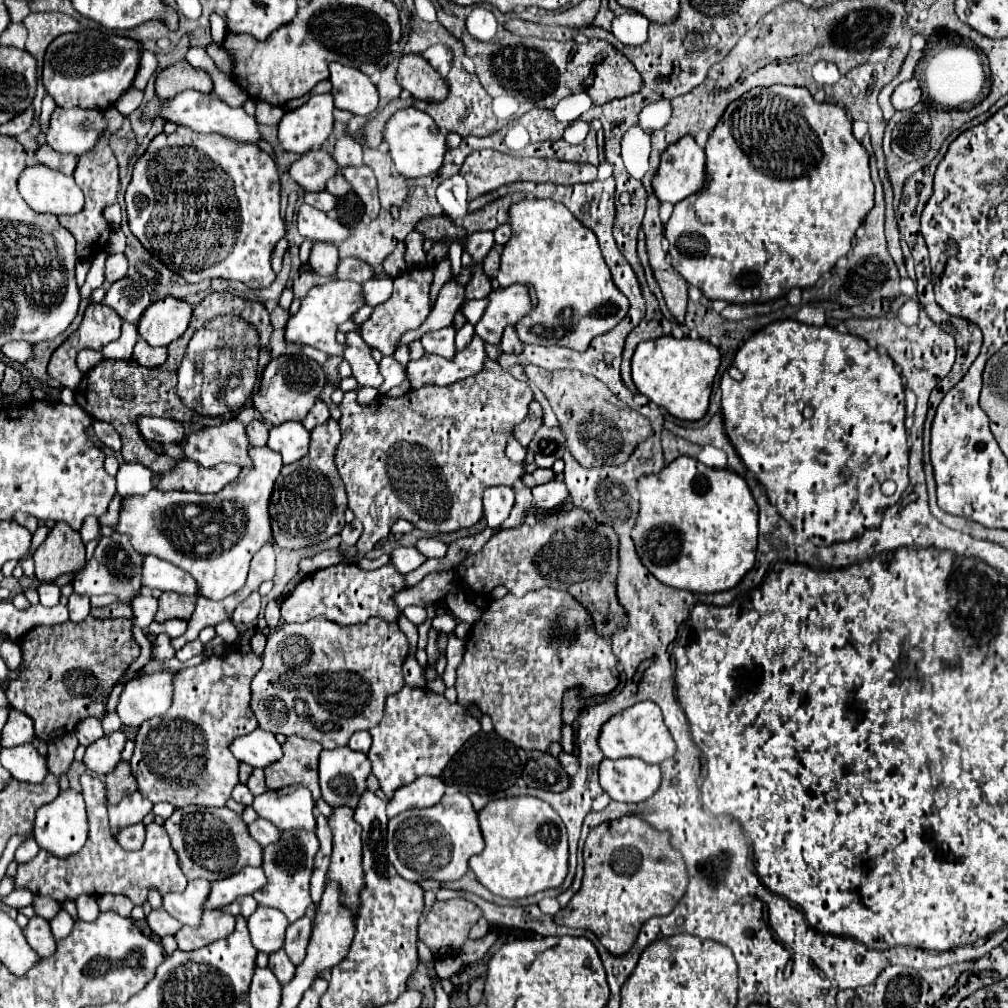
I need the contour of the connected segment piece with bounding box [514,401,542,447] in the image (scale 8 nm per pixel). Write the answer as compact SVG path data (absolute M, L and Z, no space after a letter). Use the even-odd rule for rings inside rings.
M534 401L530 405L530 415L516 427L514 431L514 437L520 441L522 447L528 447L528 443L532 441L534 433L542 427L542 407L538 401Z

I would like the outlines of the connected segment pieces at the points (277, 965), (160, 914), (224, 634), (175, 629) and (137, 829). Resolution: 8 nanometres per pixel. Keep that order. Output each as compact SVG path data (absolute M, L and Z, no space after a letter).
M282 949L270 955L270 969L272 969L272 973L278 977L278 981L282 985L290 983L290 979L296 973L294 963L290 963L290 959L286 959L286 951L282 951Z
M154 909L148 917L148 925L150 929L158 935L158 937L164 937L164 935L176 935L178 929L182 927L174 917L170 917L164 909Z
M226 620L224 622L218 623L215 627L216 634L224 641L226 644L234 643L240 636L236 626L231 620Z
M170 619L164 623L151 623L146 629L145 634L153 633L168 633L172 639L174 637L180 637L180 635L184 635L186 633L186 625L188 625L188 621L186 619Z
M136 823L134 827L130 827L130 829L126 827L126 831L118 833L118 843L126 851L138 851L138 849L142 849L144 839L146 839L144 823Z

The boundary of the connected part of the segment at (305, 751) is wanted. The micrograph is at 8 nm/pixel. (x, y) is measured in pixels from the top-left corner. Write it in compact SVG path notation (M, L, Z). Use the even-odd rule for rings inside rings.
M288 737L282 745L284 757L266 767L266 785L268 789L282 789L286 785L304 785L312 791L314 801L318 801L320 785L318 785L318 755L322 751L320 743L302 739L302 737Z

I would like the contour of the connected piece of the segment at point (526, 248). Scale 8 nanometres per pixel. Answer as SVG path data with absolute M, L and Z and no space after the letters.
M524 199L510 209L512 237L502 251L502 263L498 271L498 283L524 283L532 285L538 295L538 305L530 311L522 323L518 323L516 331L522 343L532 345L558 345L574 351L586 351L590 341L604 331L616 327L628 313L630 303L624 293L614 285L610 269L600 253L596 235L584 227L564 205L546 199Z

